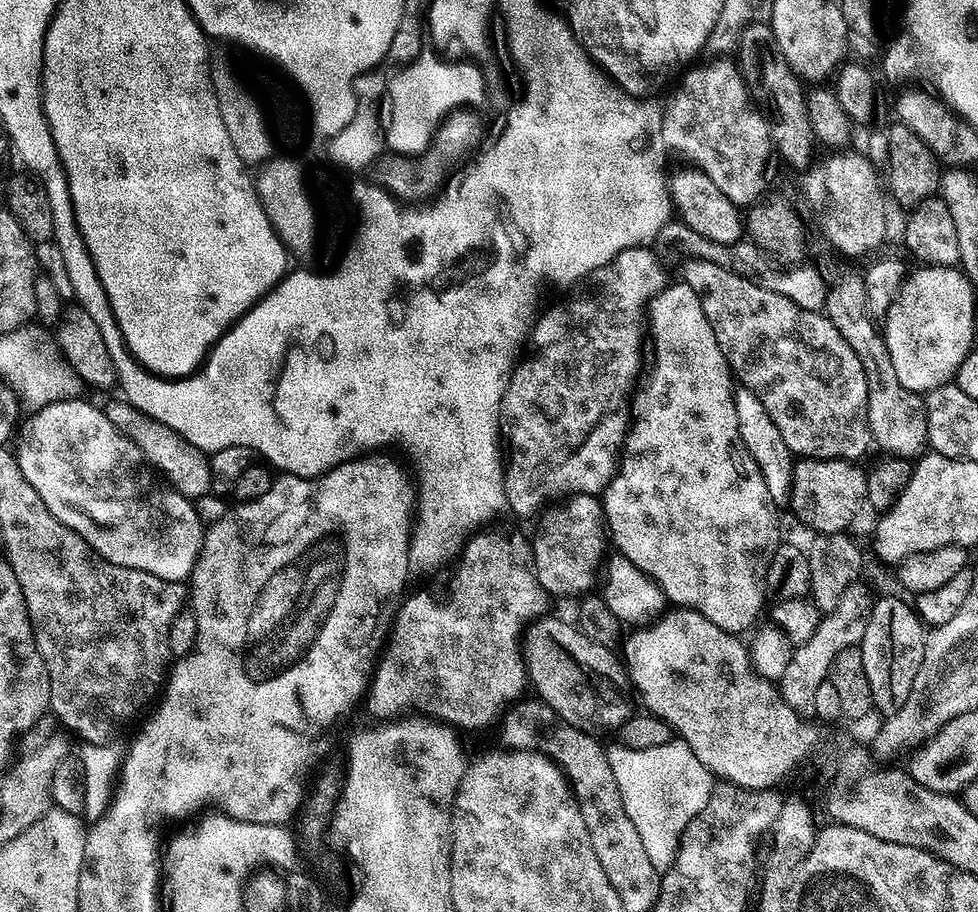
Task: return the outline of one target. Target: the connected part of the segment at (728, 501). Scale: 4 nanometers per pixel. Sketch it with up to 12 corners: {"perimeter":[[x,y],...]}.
{"perimeter":[[698,294],[652,377],[602,493],[617,553],[744,634],[778,506]]}

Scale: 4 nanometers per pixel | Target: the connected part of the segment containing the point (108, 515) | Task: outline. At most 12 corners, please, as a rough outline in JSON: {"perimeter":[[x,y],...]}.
{"perimeter":[[55,400],[14,455],[111,564],[187,581],[206,531],[103,407]]}

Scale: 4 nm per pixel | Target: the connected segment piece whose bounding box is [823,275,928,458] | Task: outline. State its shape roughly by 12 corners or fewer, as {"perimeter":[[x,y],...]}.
{"perimeter":[[859,275],[823,311],[866,370],[868,429],[890,456],[928,448],[924,396],[894,374]]}

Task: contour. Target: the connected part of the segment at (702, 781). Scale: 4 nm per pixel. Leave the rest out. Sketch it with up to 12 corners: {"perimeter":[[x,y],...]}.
{"perimeter":[[673,738],[607,749],[650,862],[666,869],[712,771]]}

